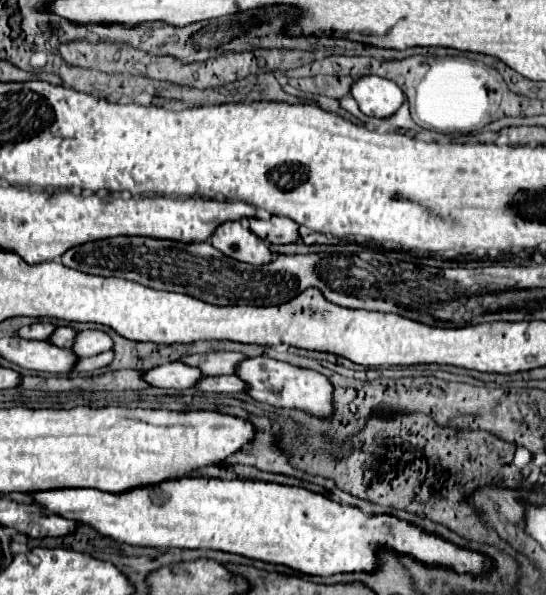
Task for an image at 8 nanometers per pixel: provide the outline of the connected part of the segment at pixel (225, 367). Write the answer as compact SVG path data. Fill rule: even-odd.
M208 351L208 353L196 353L196 355L186 355L180 361L198 367L202 375L234 375L236 363L240 359L246 359L242 353L230 353L230 351Z

